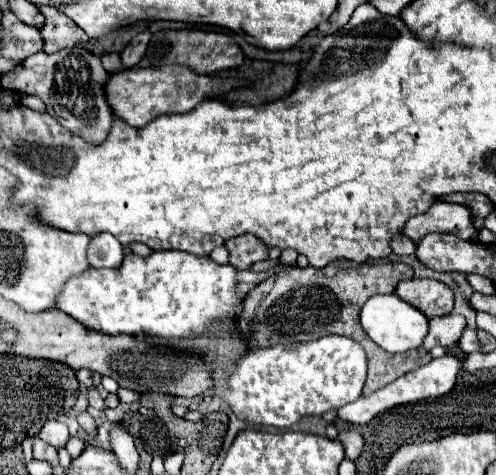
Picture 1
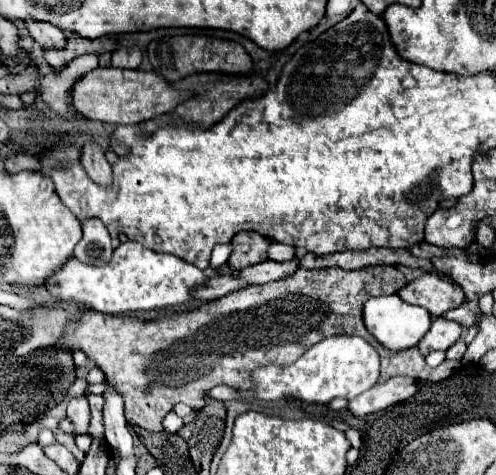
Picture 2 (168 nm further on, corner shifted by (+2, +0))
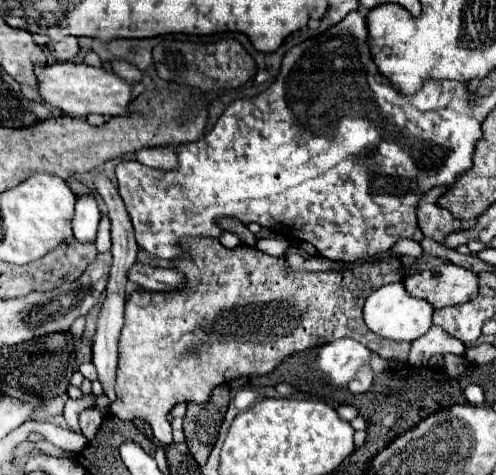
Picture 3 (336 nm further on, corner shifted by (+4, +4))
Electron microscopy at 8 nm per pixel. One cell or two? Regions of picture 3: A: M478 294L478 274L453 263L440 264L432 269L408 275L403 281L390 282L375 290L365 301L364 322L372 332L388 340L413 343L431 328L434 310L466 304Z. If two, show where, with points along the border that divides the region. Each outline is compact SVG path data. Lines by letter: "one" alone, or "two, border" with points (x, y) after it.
A: two, border (403, 281), (404, 288), (412, 296), (415, 295), (426, 299), (435, 309)

